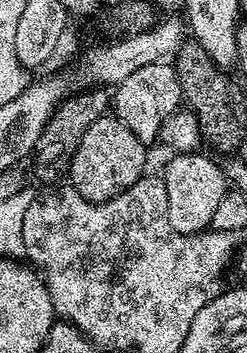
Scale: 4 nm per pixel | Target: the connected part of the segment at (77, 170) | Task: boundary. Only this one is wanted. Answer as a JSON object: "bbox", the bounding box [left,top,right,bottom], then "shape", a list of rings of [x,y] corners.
{"bbox":[66,116,148,200],"shape":[[[114,116],[94,120],[94,124],[86,128],[72,161],[66,167],[66,175],[72,181],[69,182],[71,189],[76,190],[82,200],[114,200],[114,196],[126,192],[136,181],[145,177],[144,165],[148,162],[148,154],[144,150],[147,150],[146,143],[138,140],[138,136],[134,136],[134,132],[130,132],[122,120]]]}

